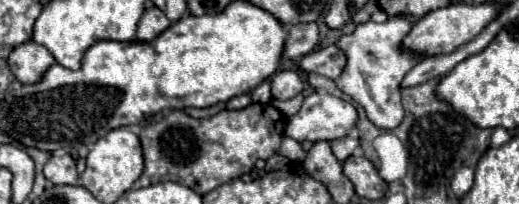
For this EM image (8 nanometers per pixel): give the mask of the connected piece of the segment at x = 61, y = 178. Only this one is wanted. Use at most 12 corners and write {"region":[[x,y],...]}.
{"region":[[54,154],[44,166],[52,184],[76,184],[76,162]]}

